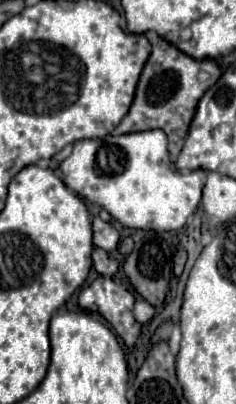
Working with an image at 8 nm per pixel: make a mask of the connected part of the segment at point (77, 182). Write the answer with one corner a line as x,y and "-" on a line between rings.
162,129
82,139
74,143
72,155
60,163
60,169
68,189
104,207
124,227
154,231
182,229
188,215
196,211
206,181
202,169
192,173
170,169
168,141

